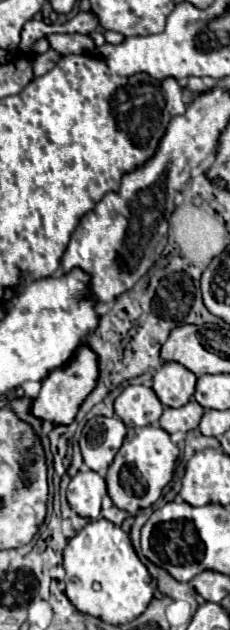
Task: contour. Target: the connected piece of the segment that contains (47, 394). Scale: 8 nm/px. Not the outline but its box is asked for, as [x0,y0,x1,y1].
[32,346,98,426]

